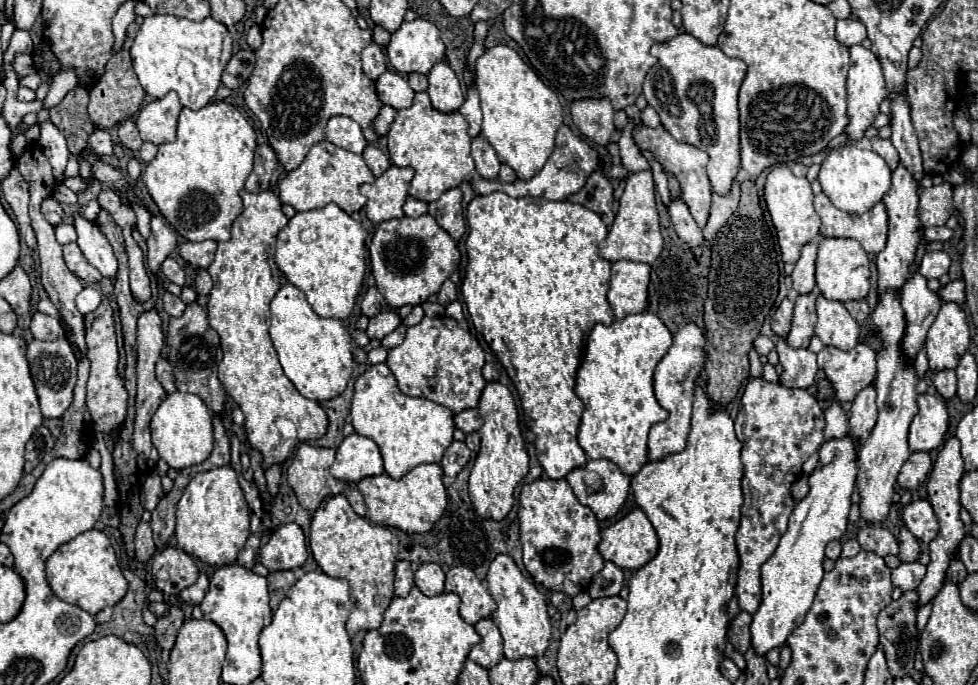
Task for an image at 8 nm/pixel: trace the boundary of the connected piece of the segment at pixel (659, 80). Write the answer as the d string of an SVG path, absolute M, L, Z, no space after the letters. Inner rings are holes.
M679 33L673 39L663 43L655 43L651 47L651 55L657 57L657 63L647 71L643 83L643 95L647 103L657 111L661 125L679 141L687 141L705 153L709 153L707 175L711 187L719 195L727 195L729 187L737 175L739 167L739 111L737 111L737 97L743 77L747 73L747 65L741 59L727 57L717 45L703 45L689 33Z

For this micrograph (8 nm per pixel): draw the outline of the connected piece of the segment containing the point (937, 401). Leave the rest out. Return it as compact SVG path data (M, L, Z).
M923 393L917 397L917 415L909 429L909 449L911 451L933 451L945 441L949 429L949 413L941 397Z

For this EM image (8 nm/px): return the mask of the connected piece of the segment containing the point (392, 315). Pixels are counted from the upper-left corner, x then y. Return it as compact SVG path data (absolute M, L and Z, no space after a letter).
M383 311L375 317L371 317L369 327L367 327L367 335L369 335L369 339L383 339L385 335L393 333L399 327L399 323L401 323L401 319L395 311Z

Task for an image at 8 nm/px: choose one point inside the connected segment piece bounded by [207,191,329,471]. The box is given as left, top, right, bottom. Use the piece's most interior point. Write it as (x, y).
(245, 278)

